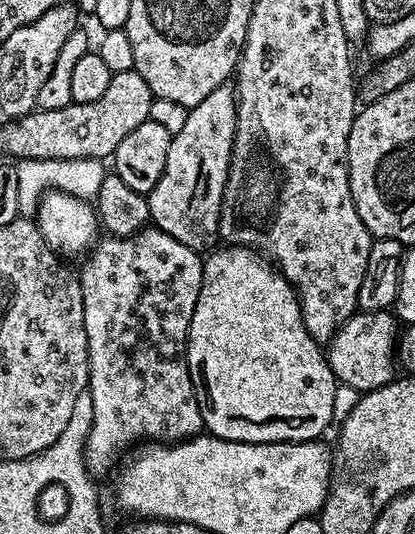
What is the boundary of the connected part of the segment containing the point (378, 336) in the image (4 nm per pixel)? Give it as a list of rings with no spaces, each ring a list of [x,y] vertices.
[[[386,310],[356,312],[349,321],[344,322],[325,346],[327,363],[331,371],[335,373],[336,383],[360,392],[366,392],[376,390],[392,382],[397,377],[397,329],[395,330],[395,326],[397,327],[396,315]]]

